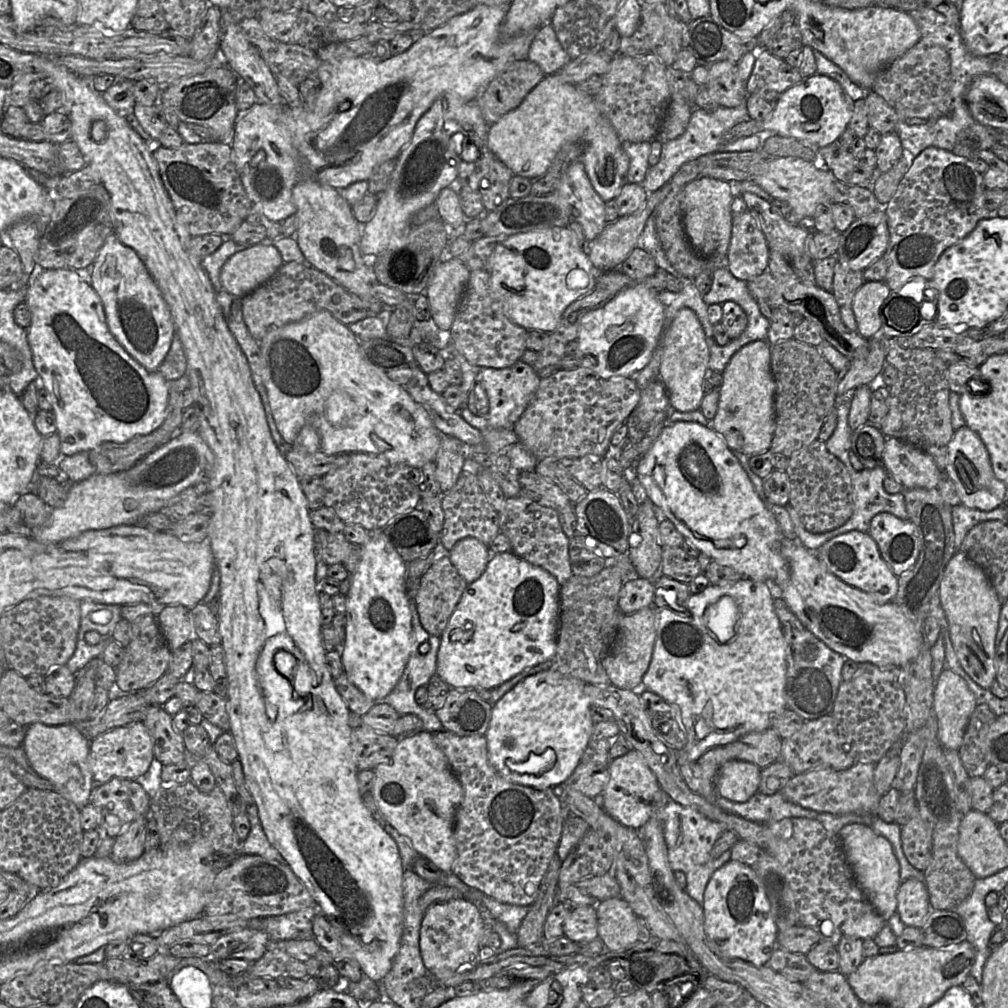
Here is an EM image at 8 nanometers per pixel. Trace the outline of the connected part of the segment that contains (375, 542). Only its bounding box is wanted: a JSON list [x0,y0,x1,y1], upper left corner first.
[341,530,411,702]

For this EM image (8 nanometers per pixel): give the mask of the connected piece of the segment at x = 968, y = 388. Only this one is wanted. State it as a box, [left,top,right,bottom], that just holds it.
[948,362,991,395]

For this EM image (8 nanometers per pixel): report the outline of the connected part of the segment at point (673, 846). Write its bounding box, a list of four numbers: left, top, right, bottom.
[663,799,731,906]

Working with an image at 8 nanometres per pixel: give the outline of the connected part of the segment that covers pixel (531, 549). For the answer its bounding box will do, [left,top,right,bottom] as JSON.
[498,495,573,586]

